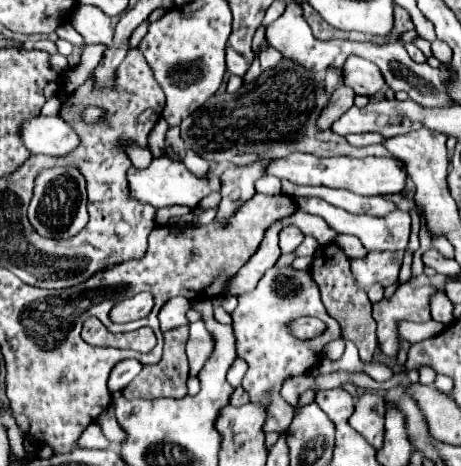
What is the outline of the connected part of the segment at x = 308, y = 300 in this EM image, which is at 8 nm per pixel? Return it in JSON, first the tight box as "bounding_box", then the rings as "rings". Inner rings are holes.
{"bounding_box":[232,267,340,433],"rings":[[[270,267],[254,291],[238,297],[238,307],[234,309],[232,319],[234,319],[232,327],[234,327],[236,339],[238,339],[238,357],[242,357],[248,363],[248,371],[242,379],[242,387],[250,393],[252,403],[258,403],[266,391],[272,391],[272,401],[268,407],[264,431],[266,433],[268,431],[282,433],[284,429],[290,427],[292,417],[294,417],[292,405],[288,405],[280,397],[280,387],[282,387],[284,379],[288,379],[292,375],[306,373],[308,369],[318,365],[322,347],[328,344],[328,341],[334,341],[340,337],[340,327],[326,313],[326,309],[320,301],[320,295],[318,295],[318,287],[314,287],[314,281],[310,279],[310,273],[294,271],[290,267],[284,267],[284,269]],[[304,315],[322,319],[326,323],[326,331],[314,339],[308,339],[308,341],[294,339],[288,333],[286,323],[290,319],[304,317]]]}

